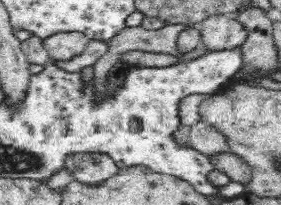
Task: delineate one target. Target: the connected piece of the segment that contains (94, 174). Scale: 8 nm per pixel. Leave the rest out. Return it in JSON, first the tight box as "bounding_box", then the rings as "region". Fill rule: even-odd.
{"bounding_box":[71,154,121,184],"region":[[[82,154],[71,164],[76,181],[86,184],[102,184],[121,173],[116,162],[105,154]]]}

